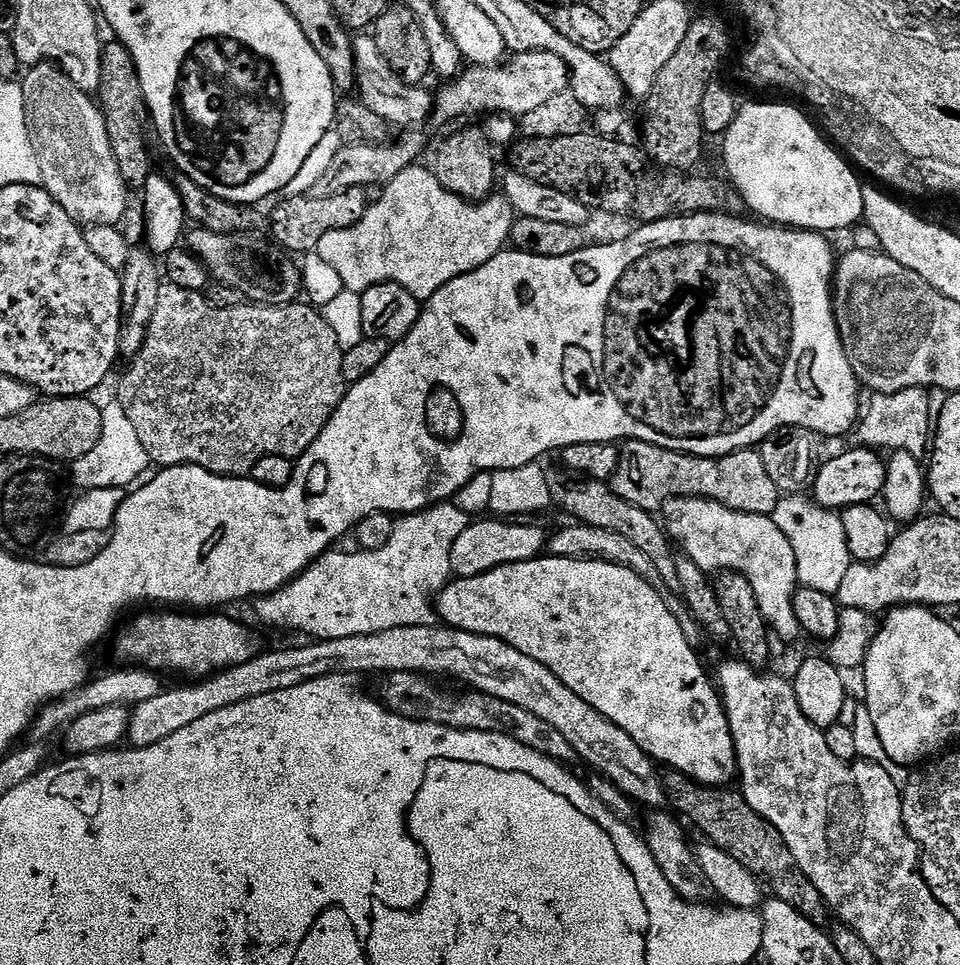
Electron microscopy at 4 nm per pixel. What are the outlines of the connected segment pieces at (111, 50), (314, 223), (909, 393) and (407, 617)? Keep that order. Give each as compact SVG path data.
M110 40L103 45L98 67L98 102L105 118L110 151L113 163L125 185L145 187L150 169L146 154L148 148L144 138L142 116L142 97L135 82L132 59L124 44L117 40Z
M345 188L343 192L335 194L307 194L292 199L281 199L280 205L273 210L268 216L268 228L272 231L272 236L284 248L289 248L292 252L300 252L303 248L311 249L317 240L320 240L326 234L334 230L349 228L357 223L361 216L364 215L366 207L365 189L362 188Z
M905 388L902 391L891 393L877 393L871 397L868 408L861 413L857 424L851 431L851 437L854 438L853 443L857 447L870 448L873 450L881 450L886 448L888 452L895 450L907 451L908 454L916 459L923 459L927 453L930 436L932 430L932 413L929 408L928 392L922 388Z
M441 502L423 508L420 512L401 515L393 523L386 542L373 552L329 550L319 556L303 571L281 585L276 592L255 601L256 616L272 628L285 628L288 632L301 632L312 640L354 638L358 634L378 634L382 630L398 630L402 626L422 626L434 620L434 597L450 576L448 548L468 528L471 517L453 502Z

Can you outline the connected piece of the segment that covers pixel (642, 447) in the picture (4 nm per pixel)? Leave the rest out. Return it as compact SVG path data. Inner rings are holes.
M625 440L619 449L617 468L610 477L610 488L615 496L639 510L656 510L668 500L691 496L735 512L768 516L778 503L777 488L766 476L756 450L741 450L728 456L687 456L685 452Z

